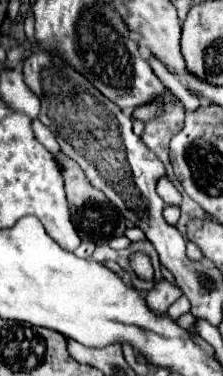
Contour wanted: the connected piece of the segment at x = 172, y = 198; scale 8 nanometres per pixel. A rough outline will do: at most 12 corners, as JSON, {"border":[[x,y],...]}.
{"border":[[168,178],[156,190],[166,206],[180,206],[182,194]]}

